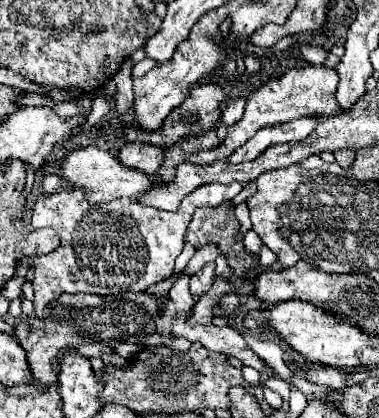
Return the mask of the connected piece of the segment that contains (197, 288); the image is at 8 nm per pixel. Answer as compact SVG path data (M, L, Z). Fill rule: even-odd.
M208 263L196 275L190 277L190 293L194 297L200 297L200 295L208 293L210 287L212 287L212 283L214 283L214 277L216 277L216 265Z

